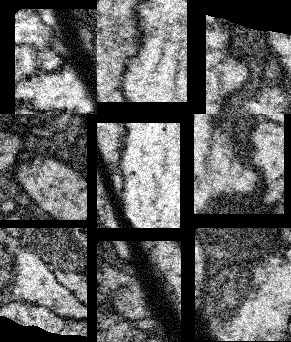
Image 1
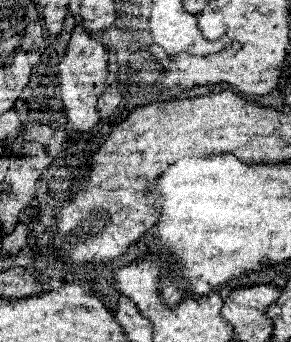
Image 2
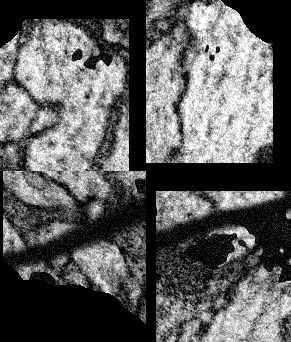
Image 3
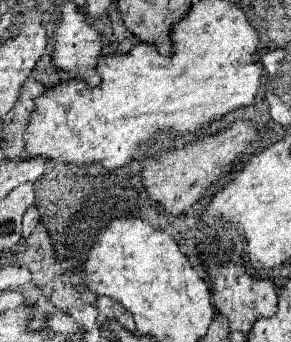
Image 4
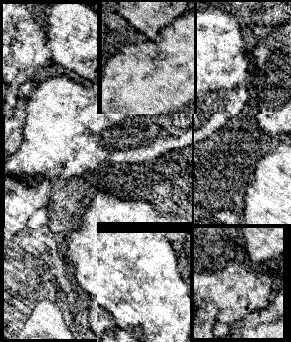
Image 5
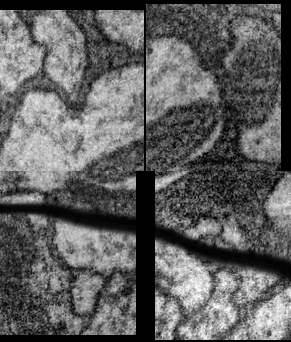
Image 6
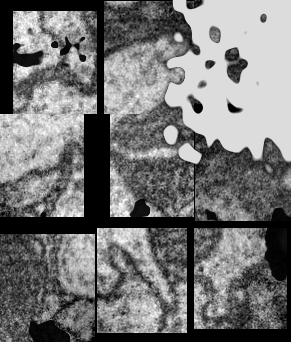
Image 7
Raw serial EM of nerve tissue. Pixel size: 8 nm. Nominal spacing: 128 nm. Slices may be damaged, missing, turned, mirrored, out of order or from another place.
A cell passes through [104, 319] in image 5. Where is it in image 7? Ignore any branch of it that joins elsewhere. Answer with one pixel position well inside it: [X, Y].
[81, 318]

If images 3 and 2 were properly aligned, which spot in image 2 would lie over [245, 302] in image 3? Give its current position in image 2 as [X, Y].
[79, 322]

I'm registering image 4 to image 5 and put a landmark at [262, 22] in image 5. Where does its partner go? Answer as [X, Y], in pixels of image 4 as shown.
[258, 24]

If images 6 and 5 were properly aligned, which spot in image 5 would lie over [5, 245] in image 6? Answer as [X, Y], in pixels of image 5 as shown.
[15, 267]

